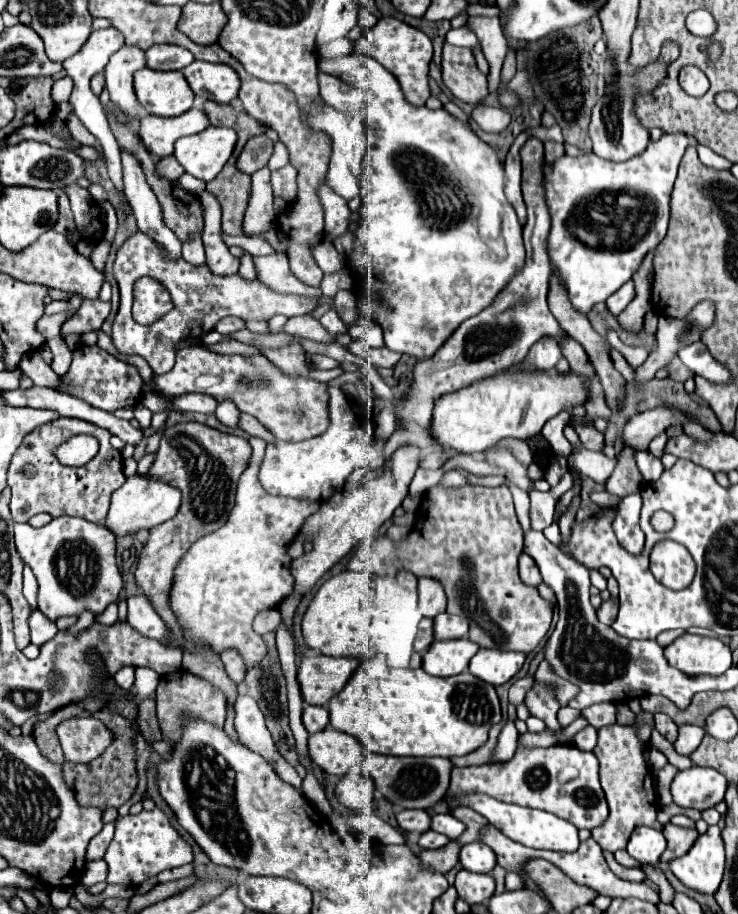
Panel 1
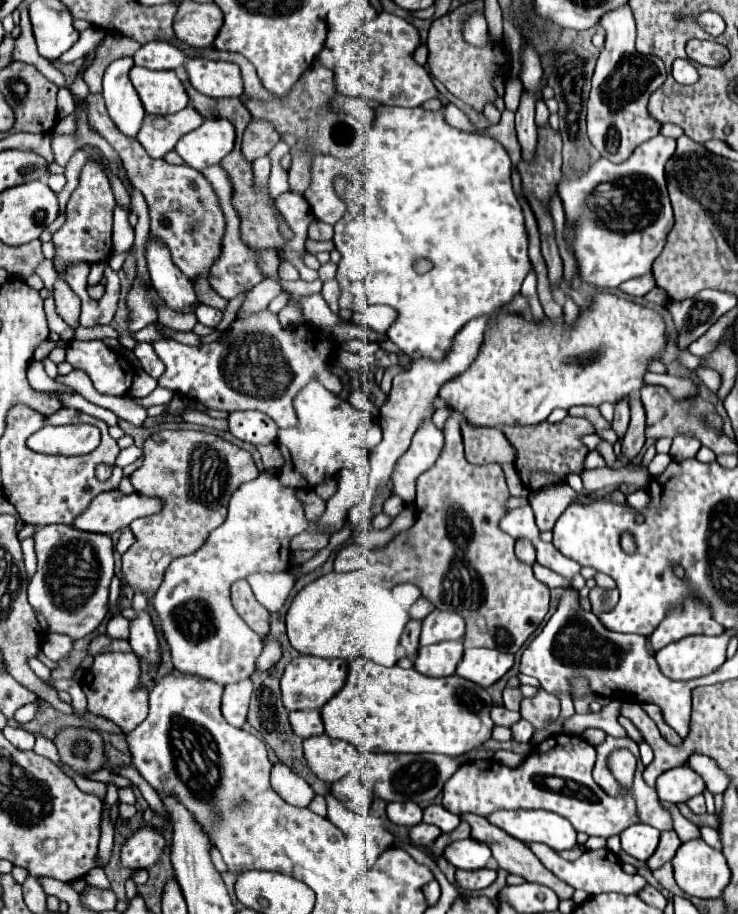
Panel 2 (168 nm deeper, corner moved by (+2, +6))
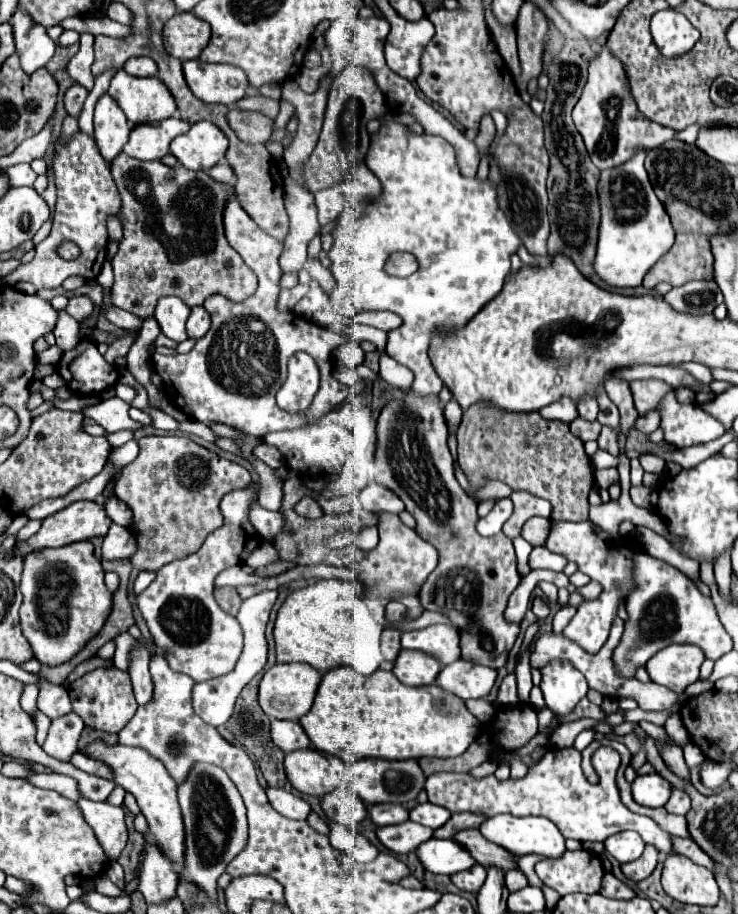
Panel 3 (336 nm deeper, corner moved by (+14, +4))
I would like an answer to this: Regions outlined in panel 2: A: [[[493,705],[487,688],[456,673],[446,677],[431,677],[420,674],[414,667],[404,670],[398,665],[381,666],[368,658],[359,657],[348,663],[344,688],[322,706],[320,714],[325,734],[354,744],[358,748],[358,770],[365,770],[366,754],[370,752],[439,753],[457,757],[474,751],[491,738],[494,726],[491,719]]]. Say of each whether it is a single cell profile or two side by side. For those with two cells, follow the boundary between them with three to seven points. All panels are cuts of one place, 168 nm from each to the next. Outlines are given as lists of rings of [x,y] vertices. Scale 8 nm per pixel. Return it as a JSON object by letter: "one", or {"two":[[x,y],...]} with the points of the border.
{"A":"one"}

